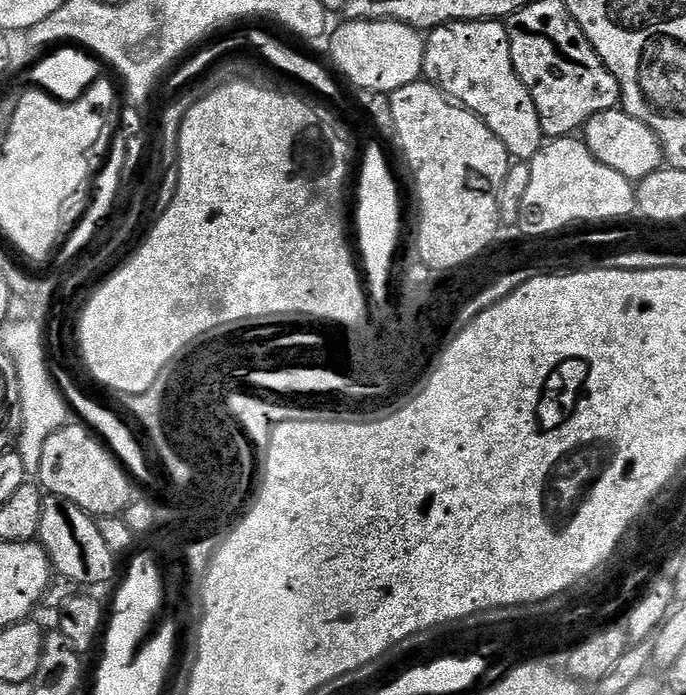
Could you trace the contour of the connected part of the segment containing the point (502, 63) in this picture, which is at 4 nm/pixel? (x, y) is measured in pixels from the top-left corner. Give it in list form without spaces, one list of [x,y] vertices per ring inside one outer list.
[[[454,20],[431,29],[424,42],[423,79],[443,90],[455,103],[465,107],[485,124],[506,146],[509,157],[516,162],[531,162],[534,154],[544,147],[546,137],[538,118],[538,106],[530,98],[530,90],[518,78],[510,58],[508,29],[500,20]]]

